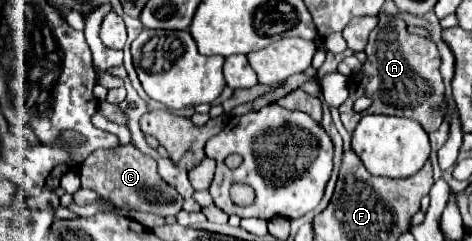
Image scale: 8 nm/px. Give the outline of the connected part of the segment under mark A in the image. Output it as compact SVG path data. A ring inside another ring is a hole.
M380 16L380 22L376 30L370 34L370 40L366 44L366 56L368 60L364 62L362 72L350 76L350 96L348 100L340 106L340 116L342 124L348 132L354 132L356 124L364 116L364 112L370 114L392 114L392 116L404 116L404 118L414 118L426 132L438 130L442 124L442 116L432 112L432 106L436 100L442 98L444 94L444 84L442 76L438 72L440 58L434 42L430 42L424 36L410 34L406 30L406 24L400 18L388 18ZM368 96L372 100L370 108L364 112L354 112L352 106L356 98Z

